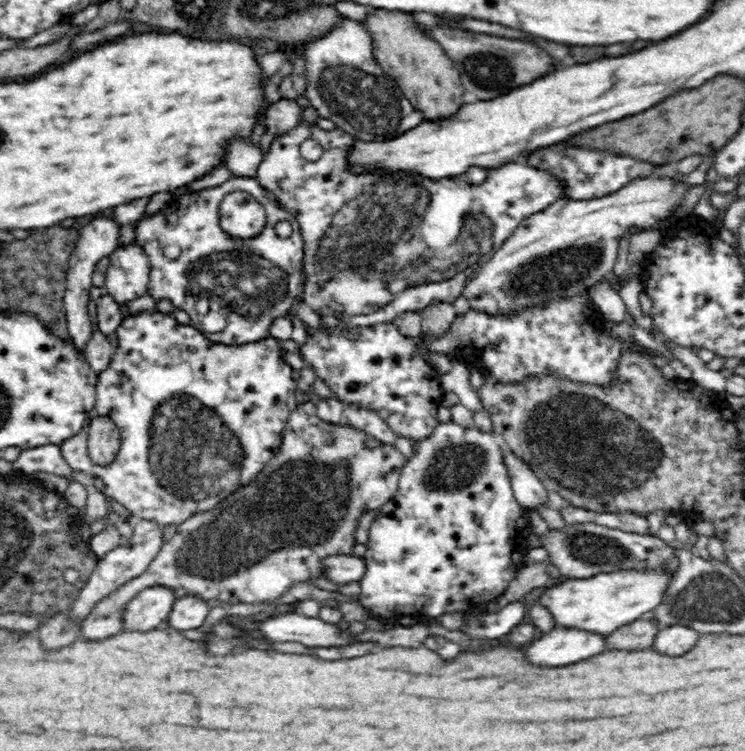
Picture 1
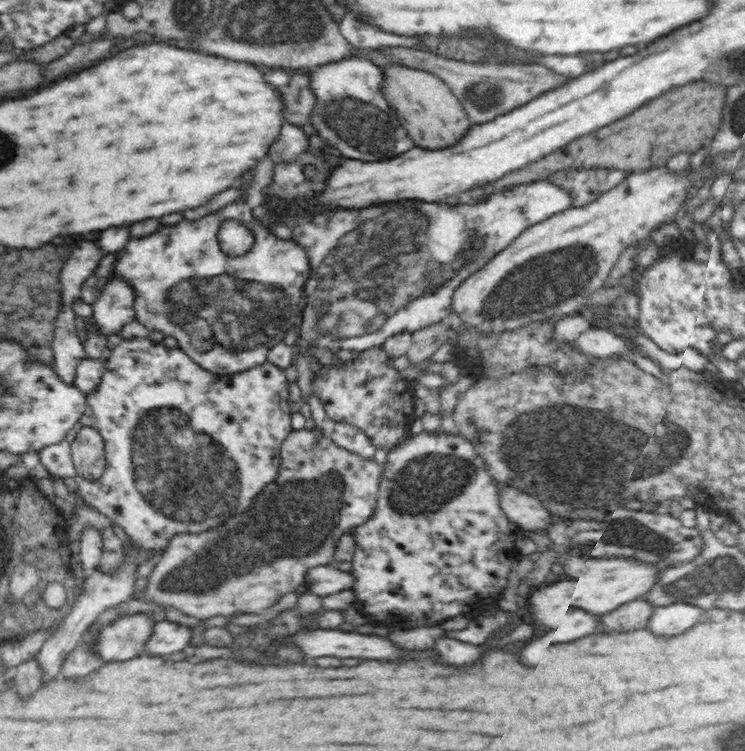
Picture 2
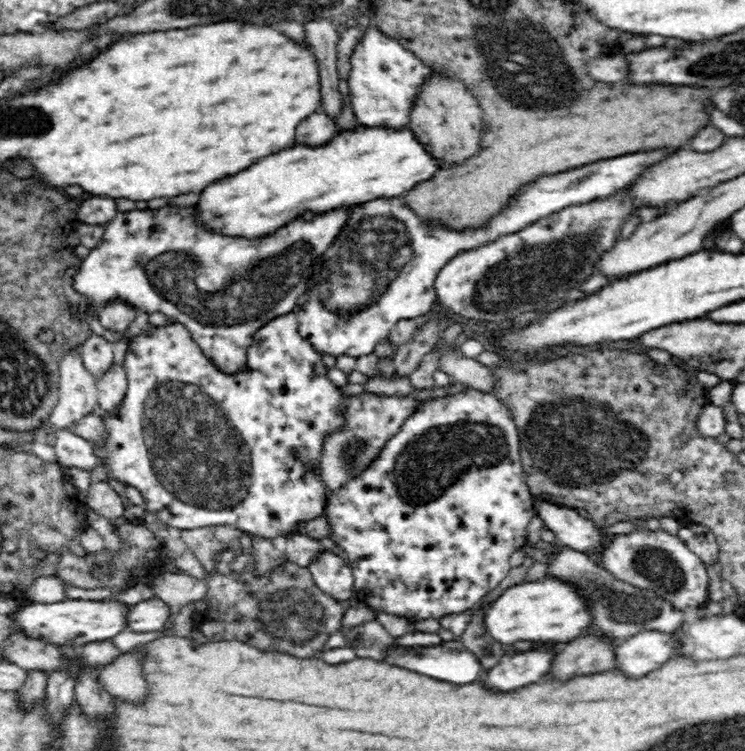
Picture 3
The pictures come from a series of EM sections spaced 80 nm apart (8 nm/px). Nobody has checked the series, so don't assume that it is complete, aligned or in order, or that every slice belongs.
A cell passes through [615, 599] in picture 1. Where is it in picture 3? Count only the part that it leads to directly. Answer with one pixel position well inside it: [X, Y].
[543, 610]

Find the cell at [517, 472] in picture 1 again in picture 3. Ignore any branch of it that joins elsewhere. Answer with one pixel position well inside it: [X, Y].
[570, 529]

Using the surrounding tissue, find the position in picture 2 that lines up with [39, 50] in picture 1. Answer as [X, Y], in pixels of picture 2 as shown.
[43, 62]

